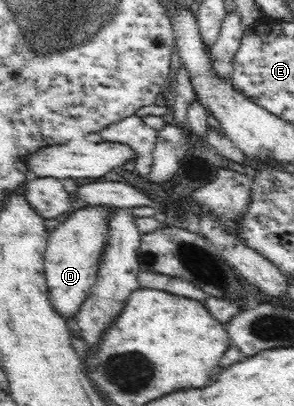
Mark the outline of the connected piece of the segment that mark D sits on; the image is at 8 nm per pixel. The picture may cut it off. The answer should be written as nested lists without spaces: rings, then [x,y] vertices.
[[[105,207],[74,208],[73,215],[48,233],[47,247],[45,247],[45,278],[50,290],[49,300],[53,308],[64,318],[71,317],[79,309],[80,303],[88,291],[97,284],[97,271],[99,271],[99,257],[103,255],[103,247],[109,239],[107,217],[111,215]]]

